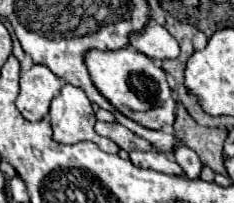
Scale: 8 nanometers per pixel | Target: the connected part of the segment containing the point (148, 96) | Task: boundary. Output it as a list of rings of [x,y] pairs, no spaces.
[[[125,47],[125,49],[117,49],[117,51],[91,49],[85,57],[85,63],[87,63],[87,69],[91,73],[95,87],[123,115],[127,115],[129,119],[133,119],[149,129],[161,129],[165,125],[173,125],[177,101],[173,97],[171,87],[167,85],[165,71],[159,69],[153,63],[153,59],[143,55],[141,51],[135,51],[133,47]]]

